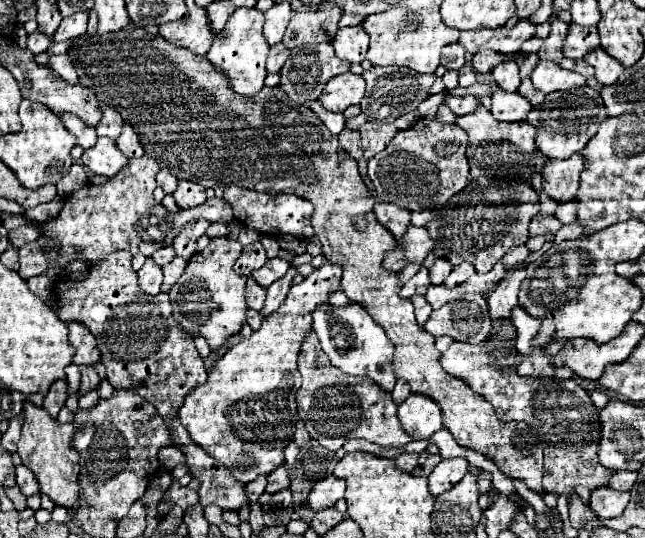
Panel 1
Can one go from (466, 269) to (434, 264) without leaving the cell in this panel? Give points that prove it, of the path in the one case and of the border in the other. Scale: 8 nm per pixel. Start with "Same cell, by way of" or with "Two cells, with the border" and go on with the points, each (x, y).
Two cells, with the border (443, 285), (444, 280), (446, 280), (446, 278), (448, 278), (448, 276), (452, 273), (453, 266)

